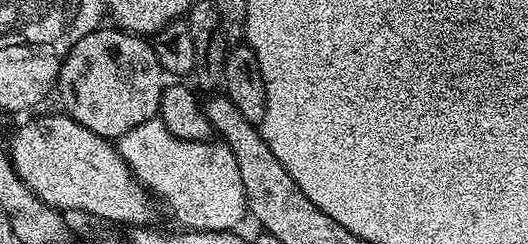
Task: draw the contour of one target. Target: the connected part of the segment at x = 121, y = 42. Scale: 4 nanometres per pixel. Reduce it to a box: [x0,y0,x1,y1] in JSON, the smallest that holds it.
[55,27,166,139]

